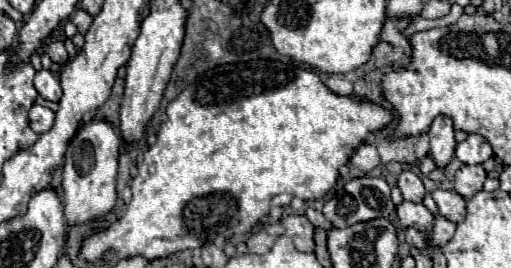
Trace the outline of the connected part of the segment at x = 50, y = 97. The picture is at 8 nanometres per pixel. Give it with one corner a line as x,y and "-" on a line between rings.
41,69
35,75
35,89
39,91
39,95
47,101
59,101
61,99
61,85
59,79
53,77
51,71

